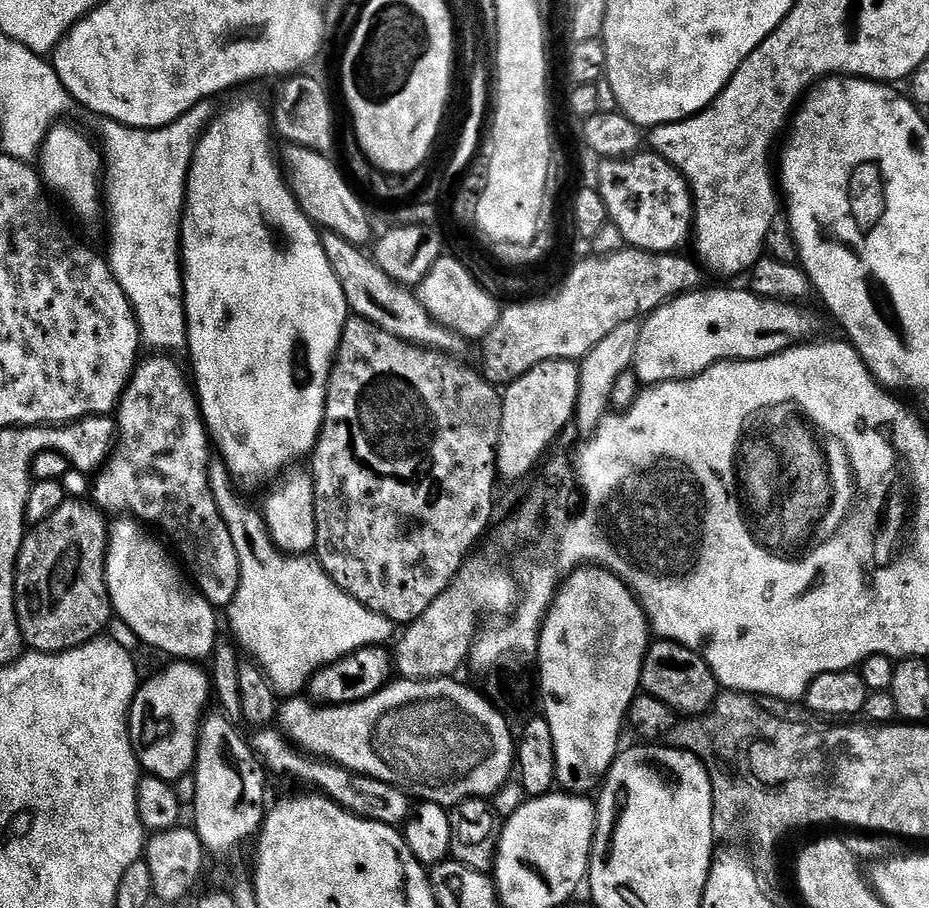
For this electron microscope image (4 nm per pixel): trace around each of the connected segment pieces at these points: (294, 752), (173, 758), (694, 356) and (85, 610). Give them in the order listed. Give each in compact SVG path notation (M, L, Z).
M273 727L260 728L255 731L255 738L251 739L251 745L253 751L256 752L258 756L263 760L265 767L272 773L272 771L278 774L290 774L292 776L297 776L298 779L304 780L314 786L318 786L329 799L333 799L341 807L345 808L350 812L355 813L358 816L366 816L368 820L382 821L384 824L388 824L388 798L382 796L382 788L386 788L391 785L386 783L384 780L375 780L372 777L357 775L353 776L353 773L349 772L347 768L340 765L336 765L331 761L324 759L323 757L317 757L311 753L302 753L299 749L295 748L290 740L281 734L279 729Z
M177 659L137 687L128 711L128 729L136 760L149 776L177 782L195 769L196 741L210 698L209 673L199 667L199 663Z
M716 288L713 292L704 292L705 290L697 290L695 292L686 292L679 296L673 296L672 299L661 305L655 312L647 317L648 321L643 321L640 329L640 337L636 346L636 358L634 361L634 372L640 375L641 385L651 386L666 380L685 380L688 377L696 376L700 372L704 372L712 364L716 364L724 360L756 360L765 356L772 356L778 352L783 352L793 342L803 341L805 338L812 338L816 332L816 316L812 312L807 312L804 308L799 308L799 303L785 302L779 298L769 298L766 296L758 296L751 290L739 292L736 288Z
M68 498L64 504L58 506L56 510L45 520L37 523L24 537L24 544L20 547L20 553L16 559L16 613L20 619L20 634L23 643L29 649L38 652L62 652L70 648L78 648L81 644L87 644L104 628L104 623L108 619L113 619L113 607L111 598L108 596L107 578L105 576L105 556L108 550L109 521L104 521L105 513L101 511L95 503L84 498Z

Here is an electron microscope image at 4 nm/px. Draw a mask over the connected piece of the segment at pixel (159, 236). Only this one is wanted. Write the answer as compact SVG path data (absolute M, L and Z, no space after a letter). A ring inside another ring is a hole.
M201 102L193 104L188 111L177 116L171 124L166 124L162 128L127 128L125 124L121 128L112 128L112 136L108 136L108 149L103 152L106 163L102 168L102 204L106 209L106 220L108 216L108 252L106 259L112 268L114 278L118 286L126 294L130 302L132 312L136 316L136 325L140 327L140 338L145 345L152 348L161 348L164 352L176 352L188 347L188 316L184 313L184 274L182 271L182 261L180 258L180 221L184 211L184 193L188 186L188 167L192 165L192 153L209 122L213 119L211 103Z

